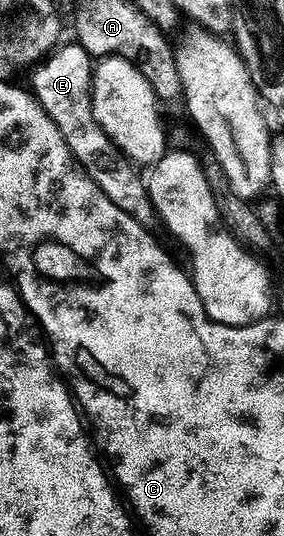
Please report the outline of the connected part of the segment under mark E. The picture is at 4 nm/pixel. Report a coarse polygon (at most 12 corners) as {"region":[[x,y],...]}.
{"region":[[61,45],[30,93],[118,208],[154,218],[148,187],[91,108],[94,58]]}

